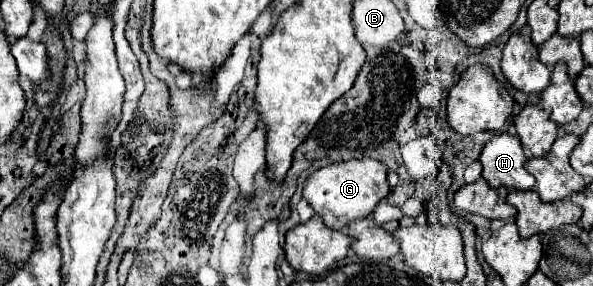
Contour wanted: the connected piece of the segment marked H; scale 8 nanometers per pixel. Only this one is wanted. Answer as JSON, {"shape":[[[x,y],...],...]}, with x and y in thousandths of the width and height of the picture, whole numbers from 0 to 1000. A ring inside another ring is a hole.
{"shape":[[[835,472],[815,514],[815,619],[831,661],[902,661],[902,626],[885,591],[885,563],[889,542],[872,472]]]}

